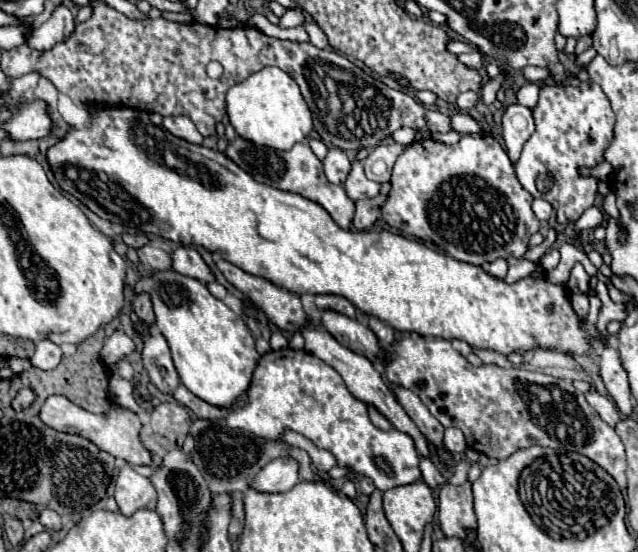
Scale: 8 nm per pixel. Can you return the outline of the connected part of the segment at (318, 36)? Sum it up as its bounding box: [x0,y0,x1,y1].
[305,22,329,48]

